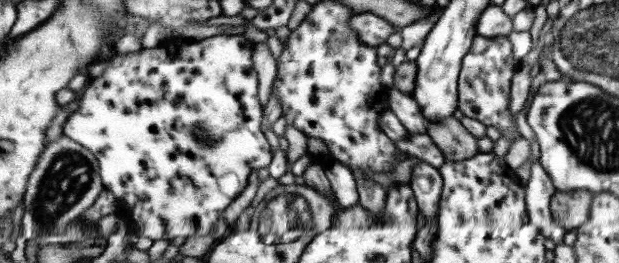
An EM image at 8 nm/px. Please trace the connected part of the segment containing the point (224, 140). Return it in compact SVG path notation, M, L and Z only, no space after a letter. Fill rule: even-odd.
M213 35L194 42L172 41L152 49L143 49L127 56L117 55L110 60L104 75L89 79L89 84L79 93L80 106L68 116L62 134L86 146L100 163L100 175L105 188L111 191L118 202L124 202L130 211L130 220L139 231L153 240L187 240L190 236L205 236L213 232L219 218L248 187L254 170L268 168L274 153L261 127L264 107L259 99L260 82L253 68L254 48L245 35ZM187 134L199 144L199 148L187 148Z

